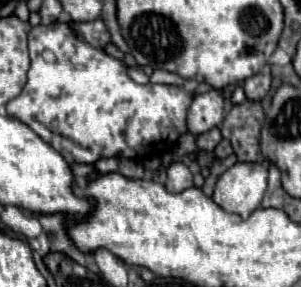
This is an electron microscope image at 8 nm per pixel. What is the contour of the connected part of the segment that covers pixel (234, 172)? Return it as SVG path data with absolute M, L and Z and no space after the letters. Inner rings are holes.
M236 163L224 171L214 187L214 203L226 211L248 217L260 207L266 191L268 171L260 163Z

